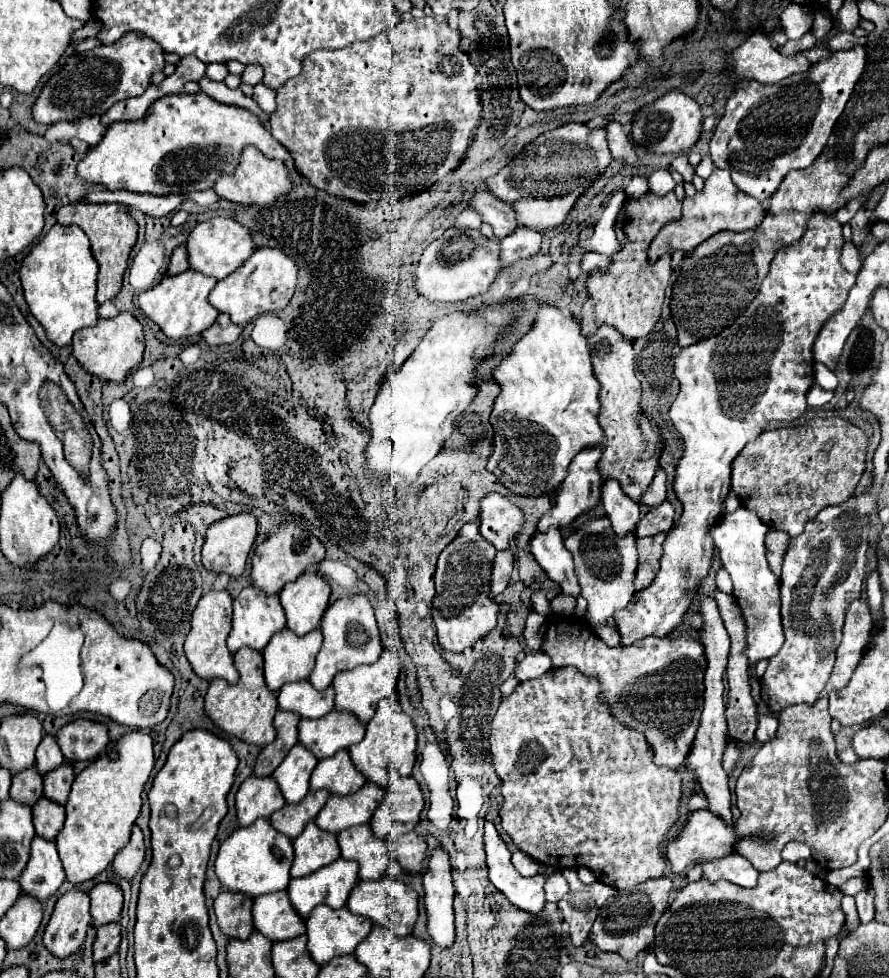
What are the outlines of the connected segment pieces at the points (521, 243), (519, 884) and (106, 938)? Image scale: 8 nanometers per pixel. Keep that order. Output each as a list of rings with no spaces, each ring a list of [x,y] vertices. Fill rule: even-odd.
[[[520,226],[516,232],[500,240],[500,260],[502,260],[500,264],[510,266],[518,260],[530,258],[540,252],[540,244],[542,244],[540,232]]]
[[[486,822],[486,828],[484,828],[484,842],[486,842],[486,864],[488,864],[488,878],[490,882],[514,904],[518,906],[520,910],[526,910],[530,914],[538,914],[542,908],[544,908],[544,884],[546,880],[556,872],[556,868],[546,868],[544,874],[538,874],[534,878],[524,878],[520,876],[512,862],[510,862],[510,850],[506,846],[506,842],[500,838],[500,834],[496,832],[494,824],[492,822]]]
[[[108,924],[108,926],[98,928],[94,952],[92,952],[94,962],[102,962],[102,960],[110,958],[112,954],[116,954],[118,944],[120,944],[120,926],[118,924]]]

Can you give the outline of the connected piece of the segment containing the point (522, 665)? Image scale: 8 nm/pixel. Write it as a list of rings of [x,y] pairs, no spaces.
[[[528,652],[522,660],[516,662],[514,678],[518,678],[520,682],[526,682],[526,680],[532,680],[532,678],[540,678],[550,668],[552,668],[552,662],[550,662],[550,658],[546,654],[542,654],[542,652]]]

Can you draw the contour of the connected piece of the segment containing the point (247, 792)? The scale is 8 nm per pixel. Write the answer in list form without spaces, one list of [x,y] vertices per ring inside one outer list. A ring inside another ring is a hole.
[[[250,776],[236,794],[238,826],[248,826],[258,818],[270,818],[284,806],[284,798],[272,778]]]

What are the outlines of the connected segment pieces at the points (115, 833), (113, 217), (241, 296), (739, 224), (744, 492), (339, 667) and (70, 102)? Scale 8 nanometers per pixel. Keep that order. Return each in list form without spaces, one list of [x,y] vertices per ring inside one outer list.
[[[130,732],[118,740],[116,750],[118,750],[116,760],[110,760],[106,754],[102,754],[96,762],[92,762],[86,770],[82,770],[76,776],[70,798],[66,802],[66,822],[64,830],[60,832],[60,838],[56,838],[56,848],[64,864],[66,880],[72,884],[82,884],[86,880],[92,880],[112,864],[114,856],[128,844],[132,828],[142,808],[142,790],[150,778],[150,772],[154,770],[152,738],[142,732]]]
[[[72,202],[68,206],[62,206],[58,210],[58,222],[64,224],[64,226],[76,224],[90,238],[92,256],[100,266],[96,300],[98,300],[98,304],[104,304],[106,300],[112,300],[120,292],[122,276],[128,268],[128,258],[130,258],[130,252],[136,244],[136,234],[138,234],[136,222],[118,204],[84,204],[84,202]]]
[[[258,248],[236,274],[230,274],[232,278],[220,280],[214,290],[208,296],[208,302],[218,310],[230,316],[230,320],[236,326],[246,326],[260,314],[270,314],[270,312],[280,312],[286,308],[294,294],[296,286],[296,264],[292,258],[288,258],[282,250],[278,248]]]
[[[714,170],[710,178],[706,178],[706,184],[700,192],[696,192],[692,198],[684,198],[682,202],[682,218],[676,222],[666,224],[658,236],[654,238],[652,246],[650,246],[650,262],[658,260],[664,252],[674,252],[674,250],[684,250],[684,252],[692,252],[698,244],[702,244],[704,240],[708,240],[712,234],[720,232],[720,230],[734,230],[734,232],[742,232],[742,230],[750,230],[756,228],[762,218],[766,214],[766,208],[752,198],[750,194],[738,190],[738,186],[732,182],[728,170]]]
[[[816,418],[796,428],[776,428],[762,432],[754,442],[748,442],[744,450],[732,462],[730,490],[740,498],[740,504],[758,512],[760,520],[774,530],[784,530],[790,536],[802,534],[806,522],[810,522],[822,508],[840,504],[854,494],[854,488],[866,468],[866,434],[842,418]]]
[[[364,594],[342,598],[338,602],[334,602],[332,606],[328,606],[328,610],[324,612],[324,618],[320,622],[320,630],[322,630],[324,642],[318,652],[316,666],[310,674],[310,684],[316,690],[326,690],[338,672],[356,668],[360,664],[376,662],[384,650],[382,638],[378,632],[378,624],[374,618],[374,610]]]
[[[136,32],[124,34],[120,42],[72,54],[40,88],[40,96],[32,104],[32,116],[38,124],[78,122],[88,116],[102,116],[112,104],[142,94],[150,84],[150,76],[162,72],[162,68],[164,50],[152,38]]]

